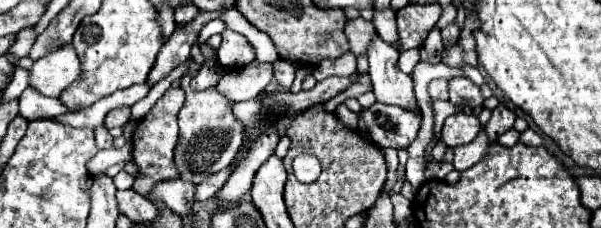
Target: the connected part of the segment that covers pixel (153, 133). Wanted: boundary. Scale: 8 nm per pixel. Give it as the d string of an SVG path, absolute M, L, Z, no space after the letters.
M170 88L166 94L152 106L152 110L138 122L132 144L134 144L134 162L140 166L144 172L144 178L134 182L134 190L146 196L152 188L152 184L168 178L178 178L178 172L174 168L174 146L178 142L178 124L176 124L176 114L184 106L184 90L182 88Z

